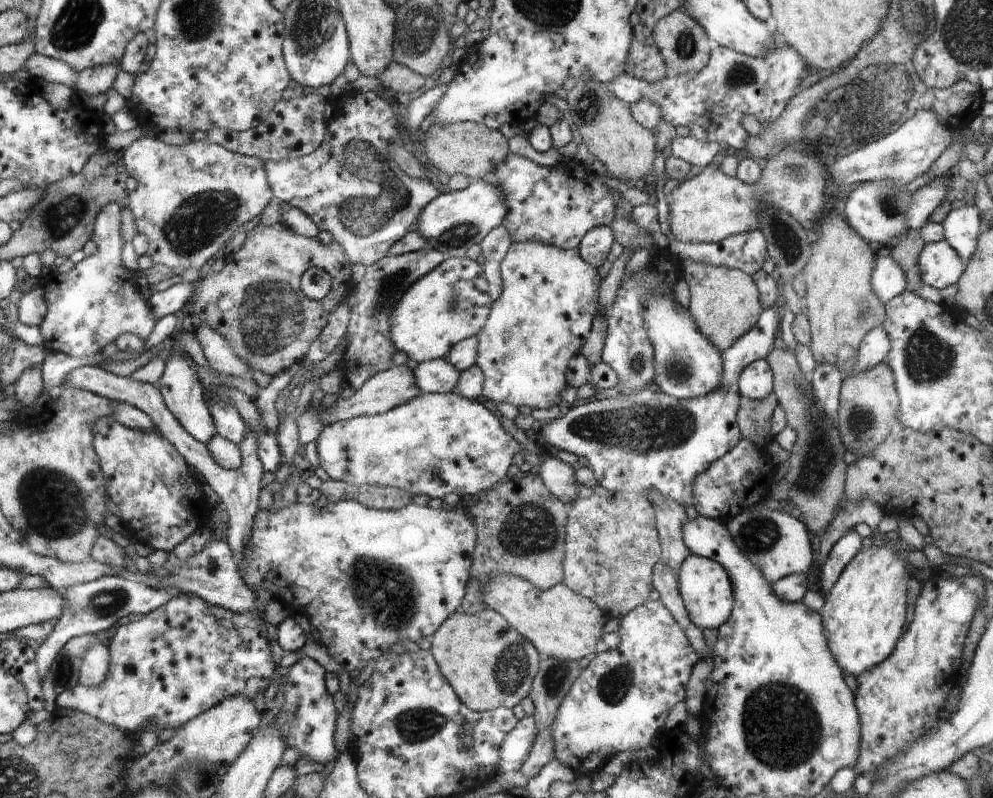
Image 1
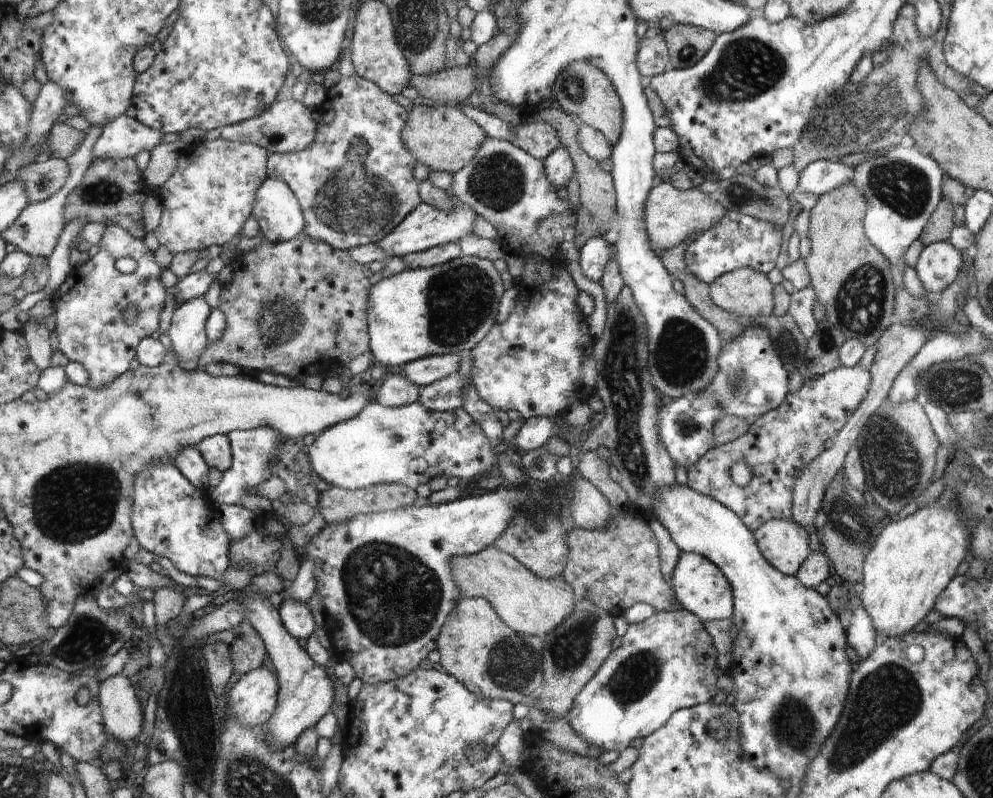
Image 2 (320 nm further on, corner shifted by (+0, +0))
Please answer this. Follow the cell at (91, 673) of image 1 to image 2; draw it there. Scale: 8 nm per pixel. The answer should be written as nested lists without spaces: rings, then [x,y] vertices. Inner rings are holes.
[[[121,673],[103,679],[100,686],[105,730],[129,749],[133,749],[131,745],[135,740],[143,738],[141,732],[145,720],[133,680]]]

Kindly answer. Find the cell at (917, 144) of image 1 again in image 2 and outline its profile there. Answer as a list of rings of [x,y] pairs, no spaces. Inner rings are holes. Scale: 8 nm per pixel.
[[[816,159],[799,172],[797,191],[812,192],[814,196],[820,196],[842,185],[852,183],[854,175],[855,166],[840,161]]]

